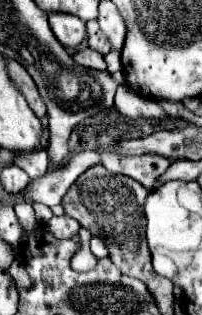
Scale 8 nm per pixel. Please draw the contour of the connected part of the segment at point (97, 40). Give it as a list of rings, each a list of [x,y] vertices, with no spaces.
[[[95,20],[87,22],[87,32],[89,32],[89,40],[87,40],[89,48],[91,48],[91,50],[99,50],[103,56],[109,54],[109,50],[111,50],[111,48],[109,48],[109,42],[107,42],[105,36],[101,34],[101,30],[99,30],[99,26],[97,26]]]

